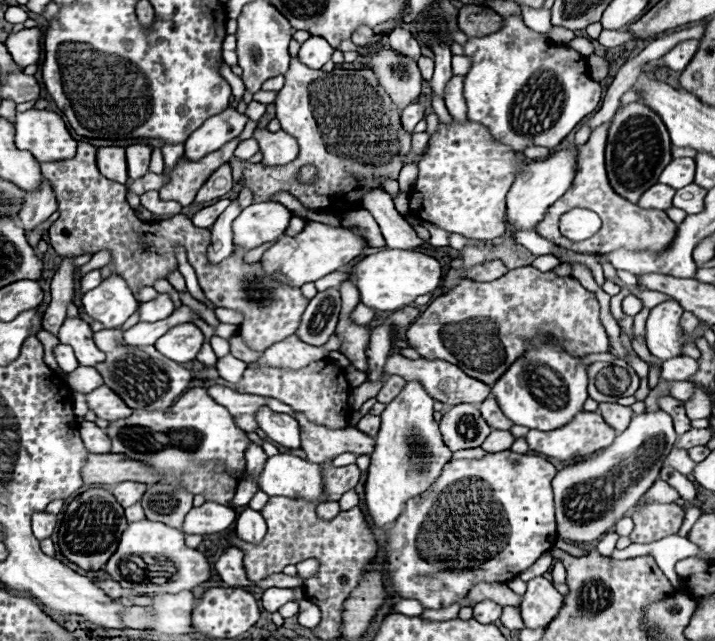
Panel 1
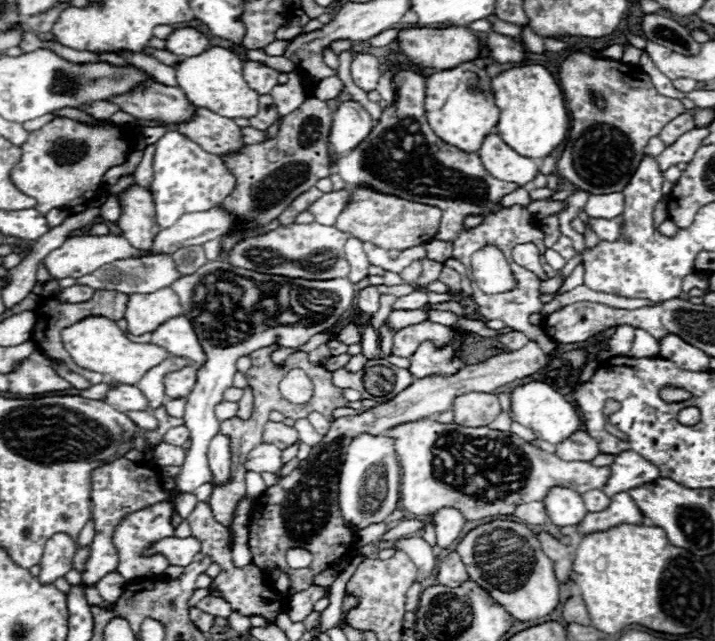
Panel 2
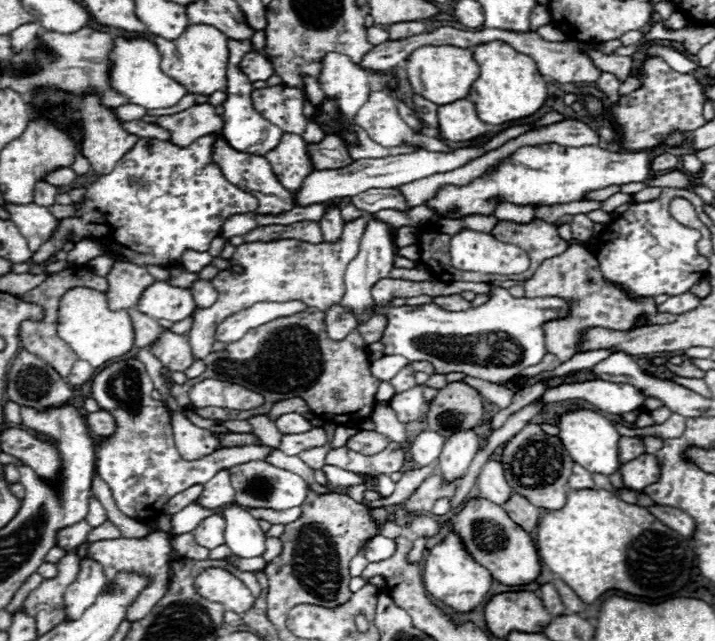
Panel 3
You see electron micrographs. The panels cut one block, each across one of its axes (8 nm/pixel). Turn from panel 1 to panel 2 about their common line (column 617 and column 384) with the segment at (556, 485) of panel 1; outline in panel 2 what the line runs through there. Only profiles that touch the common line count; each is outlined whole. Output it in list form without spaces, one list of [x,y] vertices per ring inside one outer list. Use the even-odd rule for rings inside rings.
[[[356,436],[342,464],[338,480],[338,508],[342,520],[352,530],[362,530],[370,524],[382,524],[398,506],[400,500],[400,464],[394,454],[394,442],[386,436]]]

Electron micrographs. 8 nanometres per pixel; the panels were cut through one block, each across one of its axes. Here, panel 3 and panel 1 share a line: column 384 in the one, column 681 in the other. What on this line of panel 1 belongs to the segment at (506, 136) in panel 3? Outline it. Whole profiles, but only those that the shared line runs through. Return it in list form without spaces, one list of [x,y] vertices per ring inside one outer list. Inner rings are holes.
[[[674,158],[660,174],[660,182],[676,190],[684,188],[694,182],[694,170],[696,170],[694,158]]]

